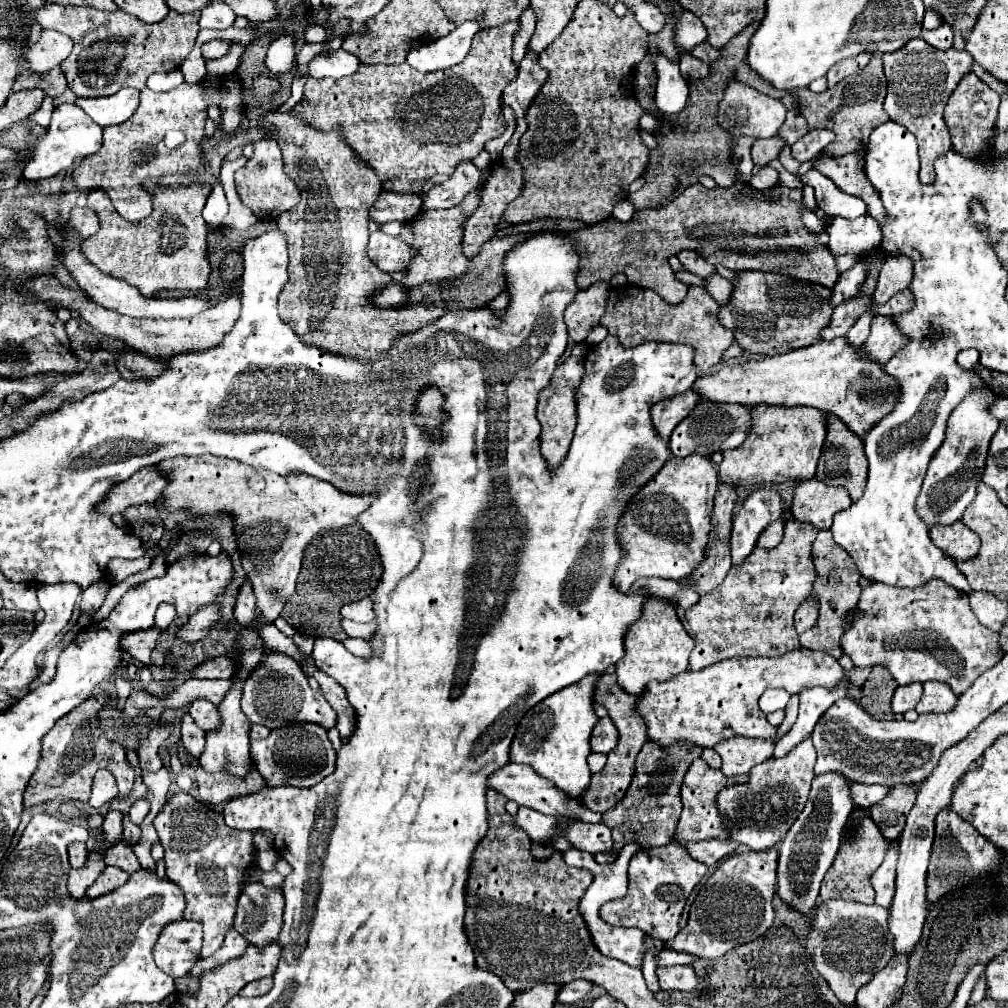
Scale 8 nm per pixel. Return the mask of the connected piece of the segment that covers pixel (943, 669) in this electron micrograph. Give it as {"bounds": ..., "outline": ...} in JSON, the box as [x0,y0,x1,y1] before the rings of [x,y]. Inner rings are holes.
{"bounds":[840,579,1004,695],"outline":[[[940,579],[928,581],[928,585],[922,585],[920,589],[896,589],[884,583],[874,583],[862,589],[856,607],[858,617],[840,639],[844,653],[854,661],[856,667],[884,665],[892,677],[896,677],[898,685],[908,685],[914,681],[942,681],[956,695],[960,695],[976,681],[976,677],[980,677],[986,669],[992,669],[1000,657],[1004,657],[1004,651],[998,645],[998,633],[992,633],[978,621],[970,609],[968,595],[952,589]]]}

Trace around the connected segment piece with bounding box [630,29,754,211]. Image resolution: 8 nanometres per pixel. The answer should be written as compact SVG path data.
M744 29L742 33L738 33L728 45L722 47L718 71L716 71L716 67L712 67L710 75L706 79L690 81L688 103L676 117L666 117L666 115L658 113L658 109L654 105L656 73L652 69L650 55L646 55L644 61L636 67L636 79L634 79L636 101L640 101L640 105L644 109L652 111L652 115L656 115L660 121L660 131L656 133L658 149L650 151L650 163L646 167L646 173L642 175L646 179L646 185L640 191L630 193L630 201L638 211L670 203L686 187L694 185L700 175L714 177L720 187L730 187L734 183L736 167L732 165L732 141L730 141L730 135L716 123L716 111L718 111L718 101L722 99L722 93L726 89L726 83L736 75L734 65L740 63L748 55L748 43L750 43L752 35L754 35L754 31L750 31L750 29Z

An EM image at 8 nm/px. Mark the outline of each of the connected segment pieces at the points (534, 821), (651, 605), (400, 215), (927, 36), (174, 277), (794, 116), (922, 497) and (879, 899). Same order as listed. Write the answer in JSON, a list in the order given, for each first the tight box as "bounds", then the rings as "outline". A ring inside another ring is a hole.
[{"bounds":[514,807,556,841],"outline":[[[528,807],[518,809],[514,817],[514,825],[518,829],[524,829],[532,841],[552,841],[552,837],[556,835],[556,829],[554,829],[556,817],[538,813]]]},{"bounds":[616,595,694,695],"outline":[[[650,595],[644,603],[644,613],[636,625],[628,627],[624,635],[624,657],[616,663],[618,685],[632,695],[642,693],[648,681],[668,681],[688,669],[688,657],[694,649],[692,637],[682,627],[676,609],[666,599]]]},{"bounds":[368,191,420,225],"outline":[[[380,191],[376,203],[368,209],[368,219],[378,225],[388,221],[406,221],[420,211],[420,197],[412,193],[392,193]]]},{"bounds":[920,25,954,51],"outline":[[[940,25],[938,29],[932,29],[932,31],[922,31],[920,37],[928,45],[932,45],[936,49],[942,49],[942,51],[944,49],[950,49],[952,43],[954,43],[954,35],[952,35],[952,29],[948,25]]]},{"bounds":[82,183,210,297],"outline":[[[190,183],[190,185],[160,185],[152,195],[152,213],[138,223],[126,221],[112,209],[108,193],[94,189],[88,193],[88,207],[100,217],[100,229],[90,235],[82,251],[90,263],[94,263],[102,273],[122,279],[128,285],[140,289],[144,297],[154,297],[162,289],[180,291],[202,291],[210,279],[208,261],[208,227],[202,219],[204,203],[210,195],[210,185]]]},{"bounds":[776,109,808,145],"outline":[[[792,109],[792,111],[788,111],[786,121],[784,121],[784,125],[780,127],[780,131],[776,133],[776,137],[784,139],[786,145],[794,145],[794,143],[796,143],[802,135],[806,135],[806,133],[808,133],[806,119],[804,119],[796,109]]]},{"bounds":[916,387,1000,527],"outline":[[[988,387],[972,389],[972,393],[968,393],[968,397],[964,397],[964,401],[960,401],[960,405],[950,413],[944,443],[928,465],[916,505],[918,515],[926,521],[928,527],[952,525],[962,517],[964,509],[974,501],[976,487],[984,473],[990,439],[1000,425],[1000,419],[996,419],[990,413],[990,405],[996,399],[998,397]]]},{"bounds":[872,839,898,907],"outline":[[[898,839],[890,843],[890,851],[886,853],[884,863],[874,871],[872,885],[876,891],[876,905],[890,907],[894,897],[894,881],[896,881],[896,855],[898,855]]]}]

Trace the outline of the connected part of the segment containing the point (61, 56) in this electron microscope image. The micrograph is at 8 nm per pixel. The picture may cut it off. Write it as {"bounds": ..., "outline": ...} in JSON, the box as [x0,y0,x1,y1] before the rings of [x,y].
{"bounds":[28,31,72,73],"outline":[[[42,31],[36,45],[28,47],[28,69],[36,73],[46,73],[58,67],[72,53],[72,39],[58,31]]]}

